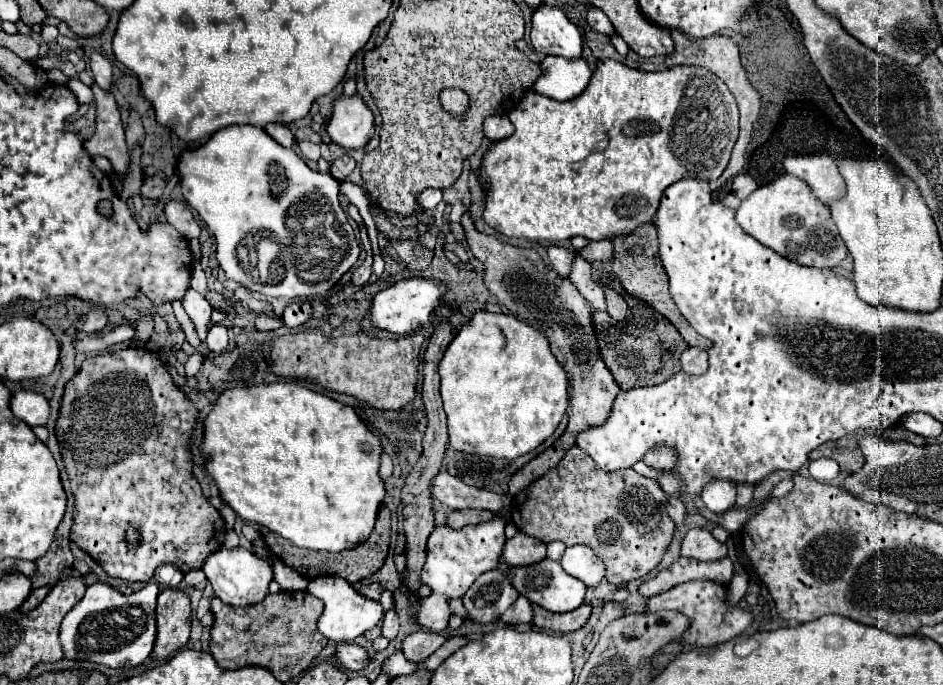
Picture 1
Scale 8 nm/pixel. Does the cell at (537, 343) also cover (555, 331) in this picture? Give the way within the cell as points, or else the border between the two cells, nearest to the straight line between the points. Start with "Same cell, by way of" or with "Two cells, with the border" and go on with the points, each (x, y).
Two cells, with the border (508, 313), (515, 315), (519, 320), (540, 330), (549, 339), (551, 350), (557, 362), (562, 366), (562, 369), (565, 369), (568, 389)

